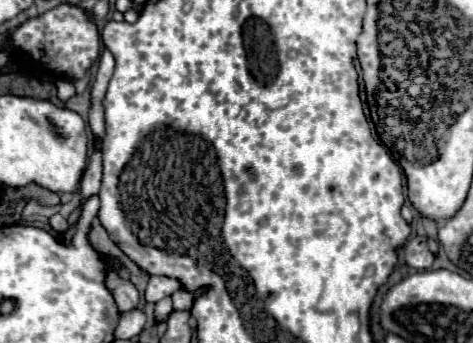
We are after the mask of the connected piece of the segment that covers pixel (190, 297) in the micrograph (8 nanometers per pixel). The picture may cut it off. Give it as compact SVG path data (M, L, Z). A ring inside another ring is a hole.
M178 289L174 295L172 295L172 303L174 303L174 309L182 309L182 311L190 311L192 309L192 303L204 293L204 289L196 289L196 291L188 291L188 289Z

